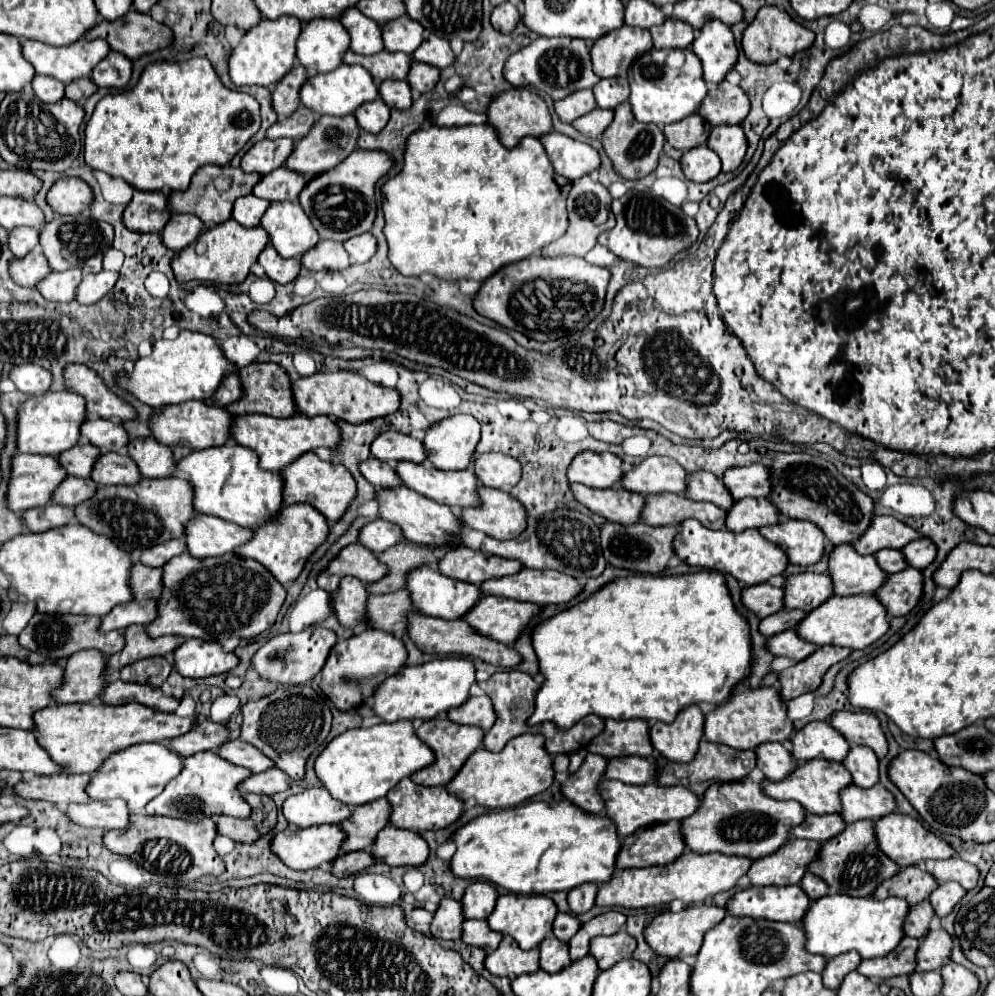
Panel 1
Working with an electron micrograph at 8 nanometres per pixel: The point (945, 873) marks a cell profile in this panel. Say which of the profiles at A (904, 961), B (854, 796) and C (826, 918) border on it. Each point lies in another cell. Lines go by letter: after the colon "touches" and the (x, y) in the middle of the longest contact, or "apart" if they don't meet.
A: apart
B: apart
C: apart

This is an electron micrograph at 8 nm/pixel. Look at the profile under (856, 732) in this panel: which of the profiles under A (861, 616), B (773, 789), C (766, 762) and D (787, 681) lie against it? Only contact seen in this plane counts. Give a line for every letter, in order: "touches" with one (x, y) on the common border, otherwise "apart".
A: apart
B: apart
C: apart
D: apart

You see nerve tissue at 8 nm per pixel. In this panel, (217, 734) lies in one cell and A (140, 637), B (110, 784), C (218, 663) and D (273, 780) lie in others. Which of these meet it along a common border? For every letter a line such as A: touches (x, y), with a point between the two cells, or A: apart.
A: apart
B: touches (175, 750)
C: apart
D: apart

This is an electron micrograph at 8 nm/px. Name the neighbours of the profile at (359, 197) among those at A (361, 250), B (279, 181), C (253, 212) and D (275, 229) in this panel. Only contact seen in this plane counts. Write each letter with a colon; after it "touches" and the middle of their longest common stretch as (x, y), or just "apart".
A: touches (356, 235)
B: touches (301, 190)
C: apart
D: touches (308, 219)

